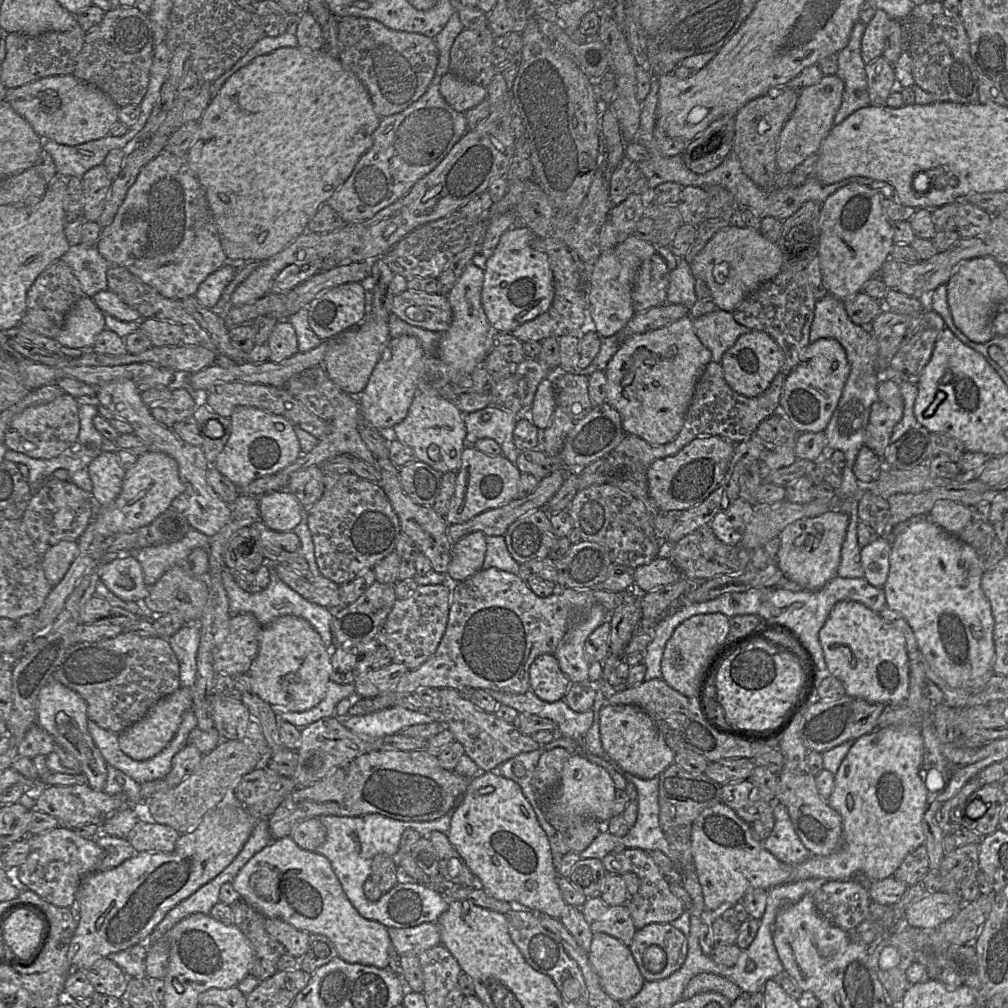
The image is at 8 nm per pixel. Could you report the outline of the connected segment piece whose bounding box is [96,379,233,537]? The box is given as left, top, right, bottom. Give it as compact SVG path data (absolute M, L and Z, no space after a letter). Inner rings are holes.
M119 379L96 388L97 403L108 408L120 419L127 421L133 428L133 434L145 442L149 451L165 453L177 462L179 478L185 490L172 501L171 507L186 518L191 528L209 537L217 534L232 518L232 507L223 501L208 484L206 475L210 465L202 448L180 439L171 428L158 422L152 416L150 408L141 399L141 391L134 381Z

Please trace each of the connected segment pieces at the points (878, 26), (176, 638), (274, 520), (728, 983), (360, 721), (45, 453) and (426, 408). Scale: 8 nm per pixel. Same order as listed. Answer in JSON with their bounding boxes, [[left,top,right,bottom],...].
[[861,9,888,64],[168,624,201,687],[257,490,301,532],[682,973,743,1003],[342,706,435,737],[3,394,80,458],[393,393,467,474]]

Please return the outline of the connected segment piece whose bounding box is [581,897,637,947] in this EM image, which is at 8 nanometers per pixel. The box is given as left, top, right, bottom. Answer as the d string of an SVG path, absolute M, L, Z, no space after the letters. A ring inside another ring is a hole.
M601 897L588 898L581 911L592 933L606 933L630 946L637 928L627 904L610 906Z

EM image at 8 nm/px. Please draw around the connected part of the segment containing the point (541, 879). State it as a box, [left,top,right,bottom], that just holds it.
[447,768,567,919]

